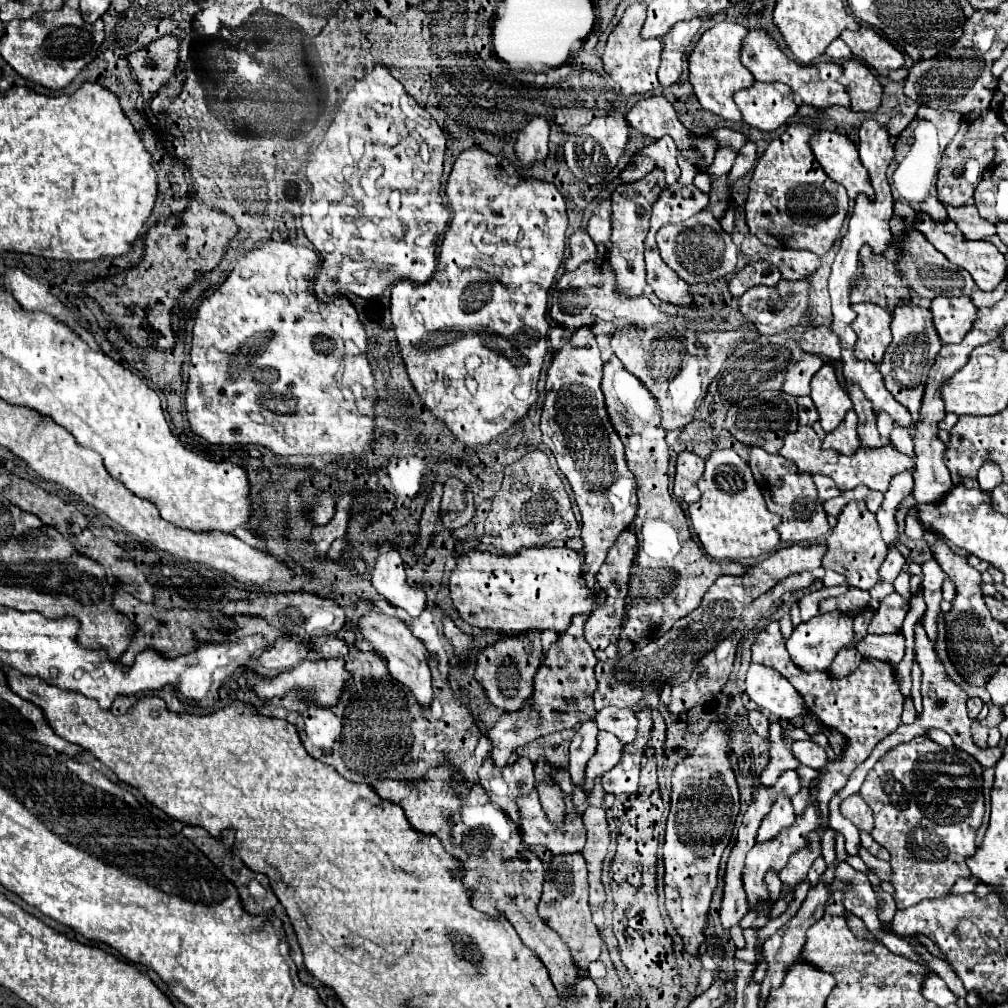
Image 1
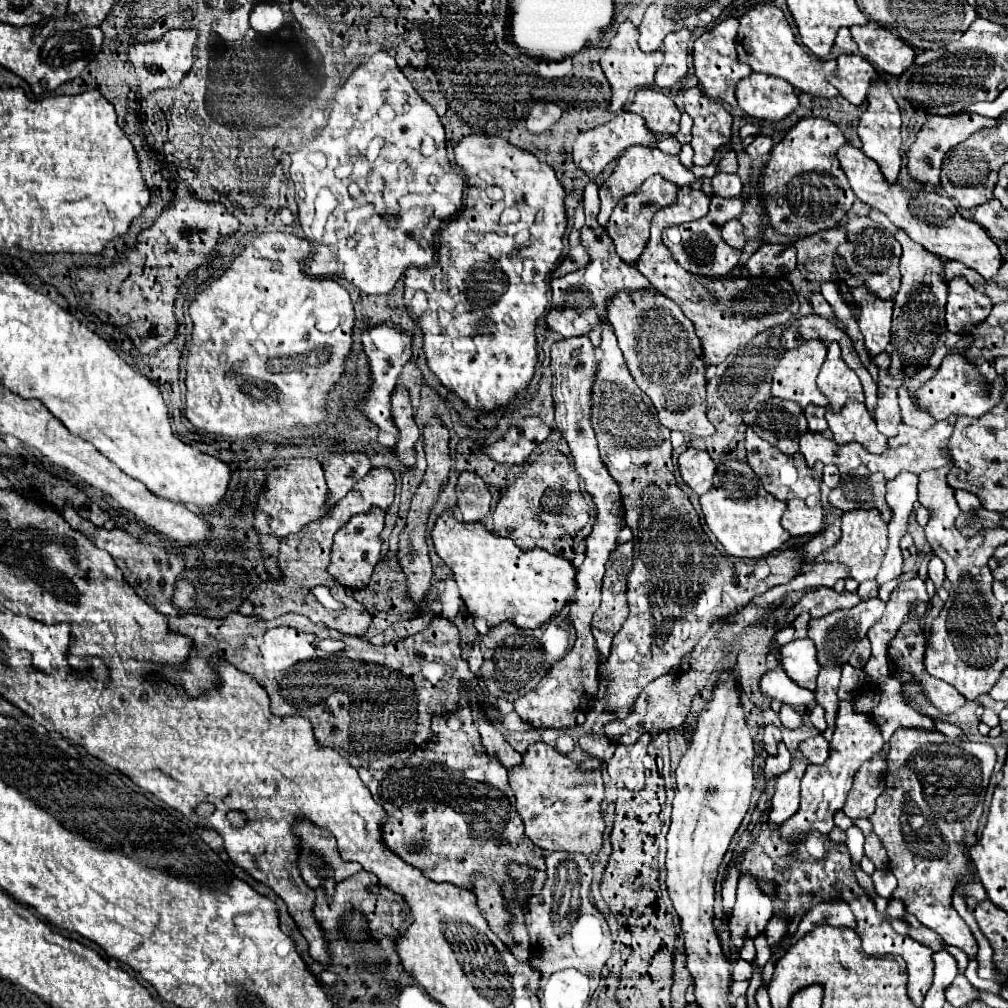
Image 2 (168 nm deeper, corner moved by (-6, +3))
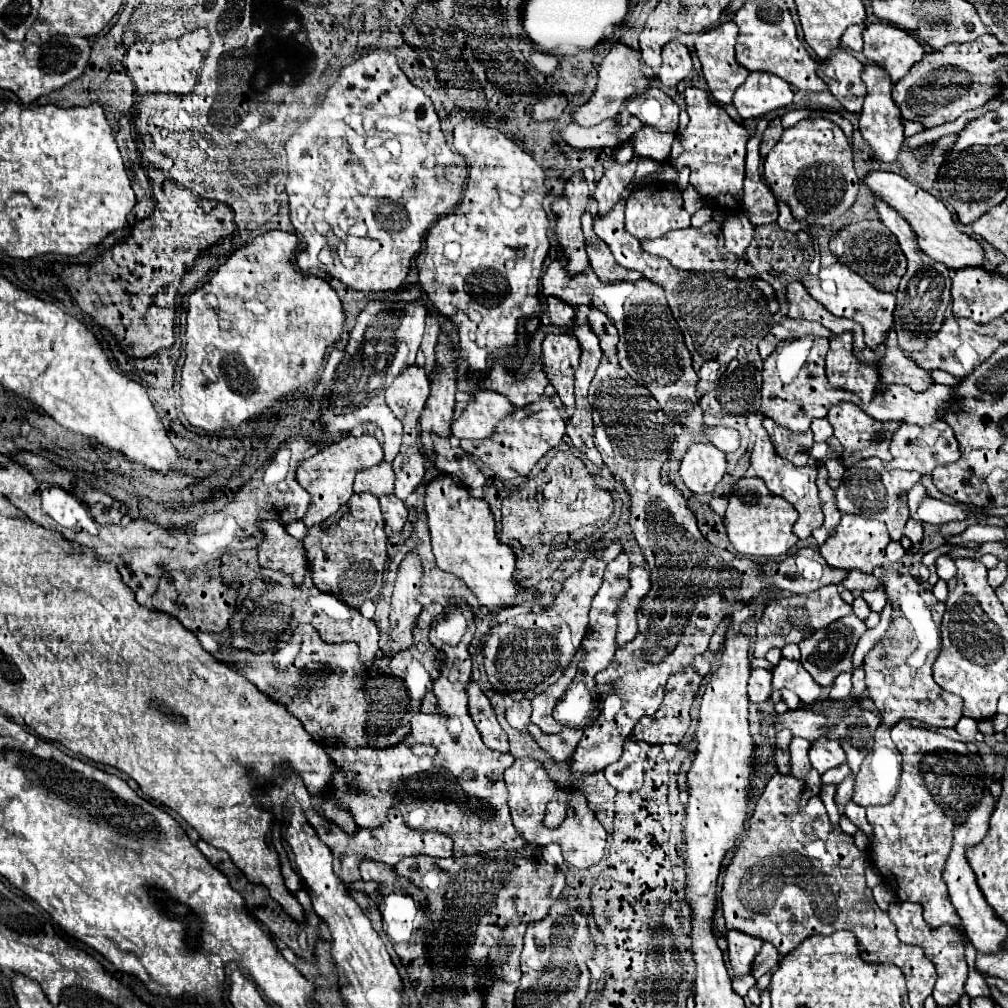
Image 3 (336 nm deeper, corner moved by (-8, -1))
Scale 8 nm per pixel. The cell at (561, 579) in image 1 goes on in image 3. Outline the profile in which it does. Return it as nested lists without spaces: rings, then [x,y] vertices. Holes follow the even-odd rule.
[[[441,475],[433,479],[427,487],[425,509],[437,567],[457,575],[479,599],[485,611],[493,613],[511,607],[525,593],[531,593],[533,597],[541,595],[537,591],[523,587],[521,581],[515,577],[517,555],[509,545],[497,539],[495,521],[487,501],[473,497],[465,487],[455,483],[449,475]]]

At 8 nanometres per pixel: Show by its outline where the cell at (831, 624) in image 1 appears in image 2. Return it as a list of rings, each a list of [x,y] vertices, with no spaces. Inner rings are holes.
[[[809,637],[787,643],[781,649],[781,665],[789,679],[793,679],[799,687],[815,691],[815,681],[821,667],[817,663],[815,647]]]

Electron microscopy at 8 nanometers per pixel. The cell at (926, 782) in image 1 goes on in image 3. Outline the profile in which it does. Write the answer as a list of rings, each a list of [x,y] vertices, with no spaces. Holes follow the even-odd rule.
[[[899,721],[891,729],[891,739],[897,745],[899,753],[903,755],[903,773],[901,773],[901,785],[897,795],[891,803],[883,807],[869,807],[867,809],[867,821],[873,825],[875,837],[871,843],[871,861],[879,867],[883,879],[887,885],[893,887],[893,893],[901,901],[921,903],[923,907],[923,919],[931,927],[951,925],[961,935],[961,943],[965,947],[965,959],[969,965],[969,977],[965,983],[965,993],[969,997],[985,995],[991,998],[991,989],[987,987],[983,975],[975,971],[975,957],[977,951],[967,943],[967,935],[963,935],[963,927],[959,927],[959,915],[955,915],[955,909],[951,907],[951,901],[947,899],[947,889],[943,883],[943,863],[947,861],[947,855],[951,851],[951,839],[953,829],[959,827],[959,823],[967,821],[967,815],[977,807],[977,803],[983,799],[983,791],[979,789],[967,789],[961,787],[961,783],[943,785],[937,781],[935,773],[927,771],[927,763],[923,755],[927,753],[961,753],[971,755],[969,749],[955,739],[949,739],[941,731],[925,729],[925,727],[913,727],[907,721]]]

